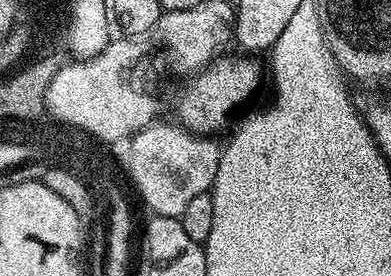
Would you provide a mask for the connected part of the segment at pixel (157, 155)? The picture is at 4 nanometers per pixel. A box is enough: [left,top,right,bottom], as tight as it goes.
[131,123,221,218]

